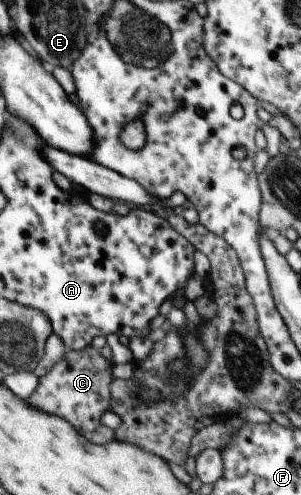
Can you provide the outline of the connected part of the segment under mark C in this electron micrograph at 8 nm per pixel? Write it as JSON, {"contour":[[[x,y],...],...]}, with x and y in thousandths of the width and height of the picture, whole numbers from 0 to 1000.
{"contour":[[[286,699],[276,707],[219,707],[209,725],[189,729],[173,745],[126,766],[113,794],[96,802],[110,822],[229,846],[256,871],[299,875],[329,859],[329,842],[342,842],[362,822],[362,782],[369,778],[369,729],[342,725],[316,705]]]}

